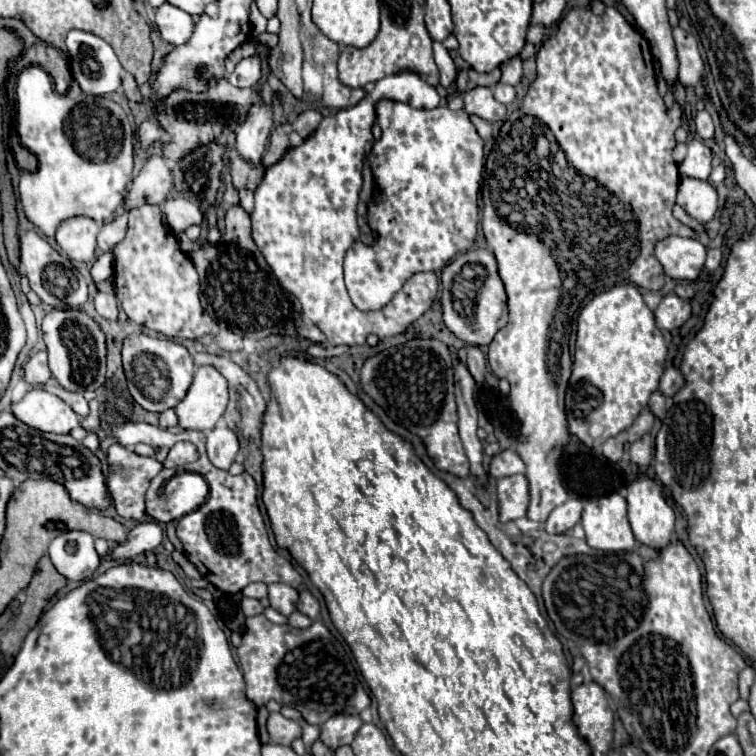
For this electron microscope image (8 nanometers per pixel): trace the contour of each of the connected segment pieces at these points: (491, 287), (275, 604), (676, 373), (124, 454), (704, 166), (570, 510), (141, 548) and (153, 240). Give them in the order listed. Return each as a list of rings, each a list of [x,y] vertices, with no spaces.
[[[475,249],[475,251],[469,251],[463,255],[465,263],[469,265],[481,265],[485,271],[487,271],[487,277],[485,277],[485,283],[483,287],[479,289],[477,297],[475,297],[475,313],[473,313],[473,323],[461,323],[461,315],[453,308],[453,299],[445,299],[445,293],[442,292],[440,303],[443,309],[443,321],[447,323],[447,327],[453,327],[453,333],[463,339],[465,343],[469,345],[477,345],[477,347],[483,347],[483,345],[489,345],[491,339],[495,337],[495,333],[499,329],[503,329],[507,325],[507,297],[505,297],[505,289],[503,289],[503,283],[499,279],[499,273],[497,273],[497,263],[495,263],[495,257],[489,249]]]
[[[271,583],[269,585],[269,601],[271,607],[277,609],[281,615],[291,615],[299,601],[297,591],[285,583]]]
[[[669,367],[665,369],[663,377],[661,377],[661,383],[659,383],[659,391],[669,399],[671,395],[675,395],[683,385],[683,375],[677,367]]]
[[[113,443],[107,449],[107,487],[113,497],[113,505],[117,509],[117,515],[121,515],[125,521],[139,523],[145,519],[145,491],[151,483],[151,479],[163,469],[163,465],[153,457],[141,457],[135,451]]]
[[[691,139],[687,147],[687,157],[679,163],[679,173],[705,181],[711,175],[711,149],[699,139]]]
[[[569,499],[563,505],[555,507],[545,523],[545,531],[547,533],[565,533],[569,531],[575,523],[579,523],[581,519],[581,511],[583,505],[579,499]]]
[[[143,521],[137,527],[133,527],[133,531],[127,535],[125,543],[119,543],[109,557],[113,561],[131,561],[133,557],[145,553],[145,551],[153,551],[157,545],[161,545],[161,537],[163,529],[159,527],[159,523],[155,521]]]
[[[143,205],[141,209],[135,209],[133,213],[129,213],[127,237],[121,243],[117,243],[113,251],[115,251],[115,275],[113,275],[115,295],[121,301],[123,311],[133,323],[139,323],[165,337],[199,339],[211,331],[213,319],[209,317],[209,313],[203,311],[199,301],[201,287],[199,287],[197,271],[193,269],[193,263],[189,261],[189,257],[179,249],[179,243],[173,237],[173,233],[163,225],[159,207]]]

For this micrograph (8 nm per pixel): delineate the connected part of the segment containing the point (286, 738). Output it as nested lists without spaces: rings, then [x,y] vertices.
[[[281,713],[269,715],[267,729],[271,735],[271,743],[279,743],[279,745],[291,745],[291,741],[295,741],[303,735],[301,723],[293,721],[293,719],[285,719]]]

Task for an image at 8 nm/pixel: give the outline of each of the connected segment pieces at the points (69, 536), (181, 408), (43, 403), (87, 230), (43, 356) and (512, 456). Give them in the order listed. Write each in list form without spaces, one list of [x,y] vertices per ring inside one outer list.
[[[67,531],[55,537],[49,545],[49,557],[55,565],[55,569],[69,581],[87,581],[95,569],[99,567],[99,555],[93,547],[93,537],[85,531]]]
[[[199,367],[185,399],[175,407],[181,429],[209,431],[227,405],[227,381],[213,367]]]
[[[45,389],[27,391],[21,401],[11,405],[11,413],[25,425],[49,433],[69,433],[79,425],[79,415]]]
[[[73,217],[59,225],[55,239],[57,239],[57,245],[61,247],[61,251],[71,261],[91,263],[91,261],[95,261],[97,233],[99,233],[99,225],[93,219]]]
[[[37,351],[27,363],[25,363],[25,381],[27,383],[47,383],[51,377],[51,371],[47,367],[47,351]]]
[[[505,449],[501,451],[499,455],[493,457],[491,465],[489,465],[489,475],[493,479],[501,479],[501,477],[509,477],[509,475],[515,475],[515,473],[523,473],[525,471],[525,465],[521,461],[521,457],[517,457],[515,449]]]

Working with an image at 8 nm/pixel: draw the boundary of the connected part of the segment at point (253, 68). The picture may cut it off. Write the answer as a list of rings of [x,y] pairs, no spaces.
[[[257,53],[241,59],[227,79],[233,87],[253,87],[261,79],[261,55]]]

